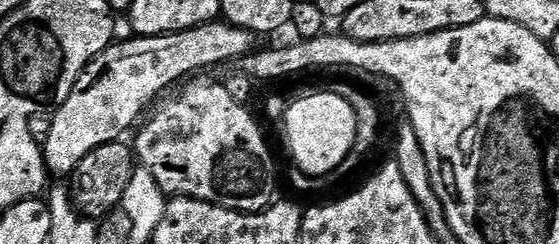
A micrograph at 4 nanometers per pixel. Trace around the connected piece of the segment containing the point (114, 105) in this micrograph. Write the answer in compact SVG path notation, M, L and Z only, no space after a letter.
M211 22L209 24L201 24L195 28L189 28L183 32L169 32L166 36L134 36L129 38L121 44L121 42L115 42L110 45L110 47L105 48L98 57L95 58L90 65L87 66L84 71L80 74L80 78L76 82L76 86L72 86L72 94L68 94L68 102L64 102L58 108L55 108L51 120L51 130L48 133L48 140L46 144L42 145L42 156L46 159L46 170L51 177L63 176L63 178L69 177L73 172L74 168L77 167L78 163L85 158L86 155L92 153L92 150L96 150L97 147L104 146L106 143L112 143L114 141L121 141L123 139L126 131L133 126L138 120L138 115L145 110L146 106L149 104L150 100L154 100L158 95L161 94L165 88L170 88L173 86L177 80L185 81L187 78L185 76L190 76L193 72L202 72L205 68L214 68L217 64L226 64L229 62L237 62L241 56L247 56L251 52L255 51L256 41L255 33L244 30L243 28L237 28L235 24L227 24L225 22Z

